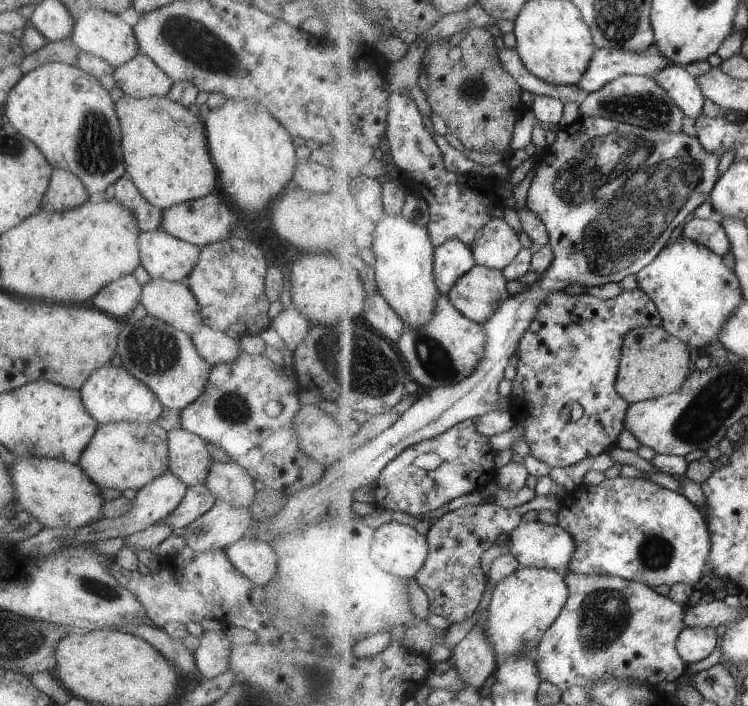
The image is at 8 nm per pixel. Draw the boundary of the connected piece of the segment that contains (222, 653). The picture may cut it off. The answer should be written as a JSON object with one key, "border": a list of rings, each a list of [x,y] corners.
{"border":[[[205,630],[192,653],[196,671],[202,679],[211,679],[228,669],[231,644],[220,631]]]}

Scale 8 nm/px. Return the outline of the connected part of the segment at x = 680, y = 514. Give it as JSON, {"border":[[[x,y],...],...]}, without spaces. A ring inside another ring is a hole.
{"border":[[[619,475],[617,478],[613,478],[613,480],[605,479],[597,486],[586,487],[580,485],[578,488],[575,488],[574,491],[567,491],[565,497],[562,498],[560,502],[561,508],[558,512],[558,525],[564,530],[567,530],[567,532],[573,536],[573,540],[577,542],[572,563],[569,564],[569,571],[571,573],[621,577],[629,581],[638,581],[645,585],[649,585],[650,588],[655,590],[667,590],[673,586],[673,584],[678,583],[691,584],[695,587],[699,587],[700,583],[706,579],[705,564],[707,564],[707,560],[709,560],[709,552],[711,552],[712,548],[711,532],[709,532],[708,521],[704,517],[704,514],[701,513],[701,510],[683,494],[677,494],[677,492],[659,486],[659,484],[653,484],[649,479],[625,478],[625,476]]]}

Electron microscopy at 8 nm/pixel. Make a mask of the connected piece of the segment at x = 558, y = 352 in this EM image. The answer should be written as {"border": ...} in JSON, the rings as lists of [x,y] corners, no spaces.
{"border":[[[639,288],[621,292],[609,300],[587,294],[569,296],[563,291],[552,293],[521,338],[514,357],[518,365],[509,396],[512,399],[510,414],[522,427],[523,439],[531,446],[531,456],[551,469],[569,468],[617,447],[631,406],[616,388],[625,336],[631,328],[648,325],[661,327],[661,324],[663,320],[655,302]]]}

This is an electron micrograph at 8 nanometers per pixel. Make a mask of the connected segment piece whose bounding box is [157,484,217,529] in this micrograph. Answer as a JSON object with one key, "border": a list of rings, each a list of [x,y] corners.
{"border":[[[195,484],[187,486],[187,491],[179,505],[163,520],[157,524],[167,524],[171,528],[181,528],[190,524],[201,514],[208,512],[215,504],[216,499],[213,494],[204,486],[204,484]]]}

